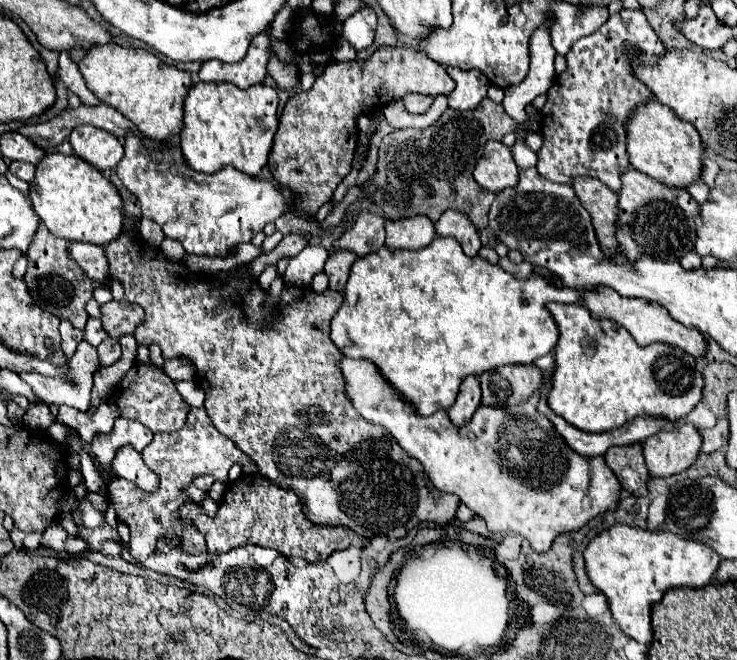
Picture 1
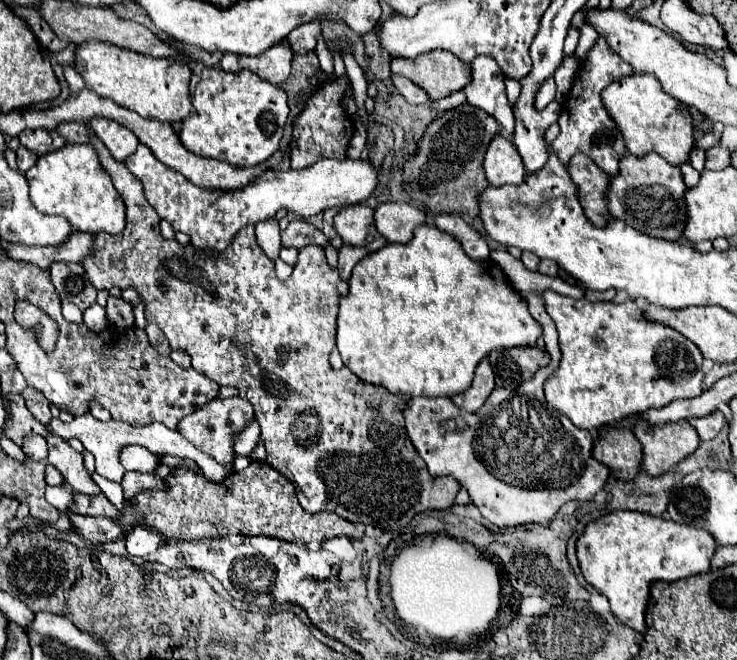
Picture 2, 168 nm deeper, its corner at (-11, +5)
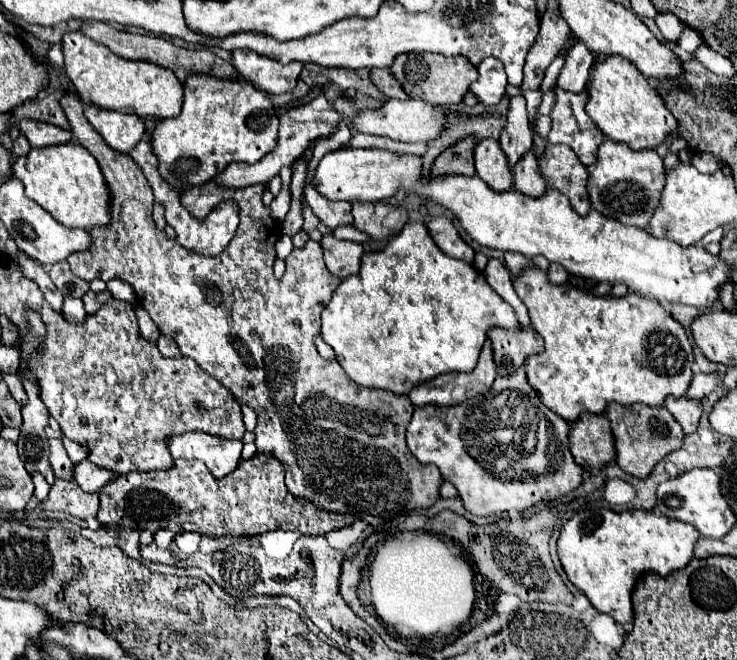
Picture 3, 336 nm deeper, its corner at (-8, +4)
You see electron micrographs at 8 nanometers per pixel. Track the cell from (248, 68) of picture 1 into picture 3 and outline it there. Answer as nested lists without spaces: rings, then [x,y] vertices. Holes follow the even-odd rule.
[[[234,50],[232,64],[240,72],[240,76],[252,82],[258,90],[270,94],[282,94],[296,86],[296,80],[304,68],[302,62],[280,64],[272,58],[264,58],[252,50]]]

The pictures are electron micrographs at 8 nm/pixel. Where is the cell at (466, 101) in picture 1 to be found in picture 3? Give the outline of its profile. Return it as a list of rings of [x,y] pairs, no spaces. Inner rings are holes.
[[[486,58],[478,66],[478,72],[480,72],[480,78],[470,86],[470,90],[478,96],[482,104],[488,104],[488,106],[498,104],[508,84],[502,62],[498,58]]]

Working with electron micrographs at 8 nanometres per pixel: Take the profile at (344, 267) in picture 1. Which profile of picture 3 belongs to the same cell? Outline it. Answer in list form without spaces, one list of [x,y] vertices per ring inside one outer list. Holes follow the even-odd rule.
[[[324,234],[320,244],[324,248],[324,262],[334,276],[344,280],[352,274],[358,274],[360,258],[364,254],[362,244],[350,240],[338,240],[332,234]]]

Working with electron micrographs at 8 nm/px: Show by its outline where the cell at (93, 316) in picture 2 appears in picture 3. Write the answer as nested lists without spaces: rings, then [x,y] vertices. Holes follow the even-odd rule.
[[[66,296],[64,298],[64,304],[62,304],[62,316],[68,320],[68,322],[72,322],[72,324],[80,324],[80,322],[84,322],[84,304],[82,304],[82,300],[76,300],[76,298],[70,298],[70,296]]]

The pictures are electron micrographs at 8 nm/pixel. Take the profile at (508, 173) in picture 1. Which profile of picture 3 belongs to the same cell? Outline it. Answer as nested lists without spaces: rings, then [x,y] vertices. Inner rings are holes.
[[[486,138],[476,144],[474,166],[476,166],[476,174],[494,192],[506,192],[512,188],[512,172],[508,168],[506,156],[504,156],[498,140]]]

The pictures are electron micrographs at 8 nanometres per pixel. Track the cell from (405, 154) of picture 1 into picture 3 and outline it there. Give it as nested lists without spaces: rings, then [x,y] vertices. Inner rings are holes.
[[[464,138],[446,148],[434,162],[432,174],[464,174],[474,176],[474,138]]]

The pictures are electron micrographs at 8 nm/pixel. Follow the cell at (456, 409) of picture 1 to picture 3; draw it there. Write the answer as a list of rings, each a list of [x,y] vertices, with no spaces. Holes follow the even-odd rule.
[[[486,340],[474,370],[440,374],[438,378],[430,378],[428,382],[414,386],[410,392],[406,392],[406,396],[414,406],[454,406],[468,398],[486,394],[492,388],[494,378],[496,364],[492,356],[492,344],[490,340]]]

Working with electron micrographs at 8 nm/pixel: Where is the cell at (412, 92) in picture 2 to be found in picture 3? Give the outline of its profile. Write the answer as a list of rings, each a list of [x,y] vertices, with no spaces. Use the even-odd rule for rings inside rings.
[[[372,68],[370,70],[370,80],[376,84],[376,88],[380,92],[384,92],[388,98],[406,98],[406,92],[402,90],[402,86],[398,86],[396,78],[390,76],[388,68]]]

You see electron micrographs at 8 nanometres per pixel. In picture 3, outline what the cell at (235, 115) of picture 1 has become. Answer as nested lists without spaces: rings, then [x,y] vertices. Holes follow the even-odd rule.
[[[190,74],[184,82],[184,102],[182,112],[176,118],[158,120],[152,136],[150,148],[158,158],[160,176],[176,190],[176,182],[180,186],[202,186],[210,182],[214,176],[224,172],[230,162],[258,162],[264,158],[278,142],[278,116],[266,92],[254,88],[244,80],[220,80],[204,74]]]

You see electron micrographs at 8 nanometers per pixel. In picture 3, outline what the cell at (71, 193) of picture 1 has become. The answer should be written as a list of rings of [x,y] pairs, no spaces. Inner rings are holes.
[[[78,142],[32,148],[14,162],[14,174],[24,184],[26,196],[52,214],[66,228],[84,228],[108,224],[108,188],[98,162]]]

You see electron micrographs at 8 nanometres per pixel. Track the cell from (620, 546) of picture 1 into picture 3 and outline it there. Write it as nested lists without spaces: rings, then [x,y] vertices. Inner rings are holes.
[[[586,508],[574,514],[562,528],[558,536],[558,558],[562,562],[564,572],[568,574],[568,580],[592,602],[592,606],[598,612],[610,614],[620,624],[632,622],[632,586],[634,578],[640,576],[640,572],[658,572],[662,576],[668,576],[672,570],[678,570],[680,566],[686,566],[690,562],[692,546],[696,544],[698,530],[692,524],[666,518],[652,510],[624,510],[614,512],[608,508]]]

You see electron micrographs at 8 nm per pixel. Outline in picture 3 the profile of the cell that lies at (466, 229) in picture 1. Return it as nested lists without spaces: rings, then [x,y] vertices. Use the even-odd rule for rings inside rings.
[[[440,216],[440,218],[432,218],[428,224],[426,224],[432,240],[436,242],[436,246],[450,258],[458,258],[458,260],[464,260],[468,264],[472,264],[474,260],[474,250],[458,236],[454,224],[446,218],[446,216]]]

